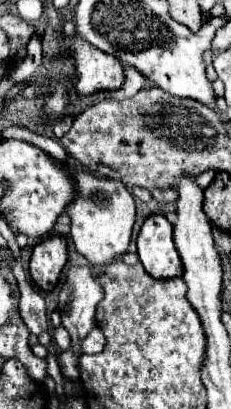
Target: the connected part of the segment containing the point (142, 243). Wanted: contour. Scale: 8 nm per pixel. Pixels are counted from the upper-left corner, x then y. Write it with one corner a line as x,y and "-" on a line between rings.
150,215
136,239
138,257
154,279
182,277
182,261
174,247
172,223
164,215

